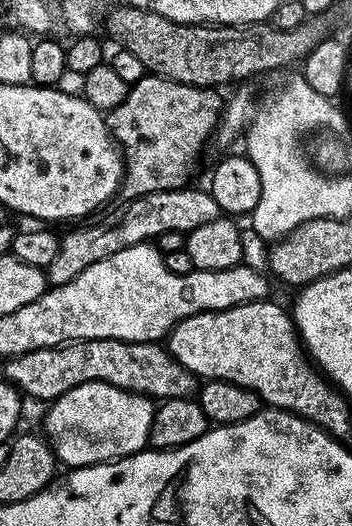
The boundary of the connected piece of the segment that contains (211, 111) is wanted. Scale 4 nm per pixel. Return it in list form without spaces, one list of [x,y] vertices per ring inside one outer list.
[[[147,74],[130,85],[120,106],[105,113],[106,126],[124,161],[121,195],[131,200],[153,192],[187,187],[202,147],[215,135],[224,115],[224,100],[212,88],[201,88]]]

